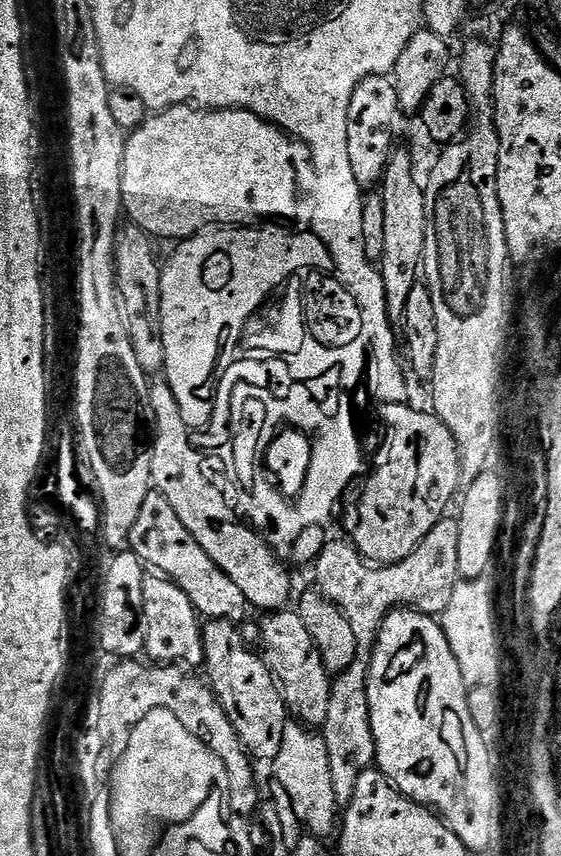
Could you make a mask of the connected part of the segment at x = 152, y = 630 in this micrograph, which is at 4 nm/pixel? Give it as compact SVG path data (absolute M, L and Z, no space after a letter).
M159 574L145 575L142 582L140 622L144 634L144 652L149 656L149 661L159 662L164 666L203 665L202 628L196 620L198 621L196 607L190 602L190 598L186 598L186 594L182 594L182 590L173 580Z

